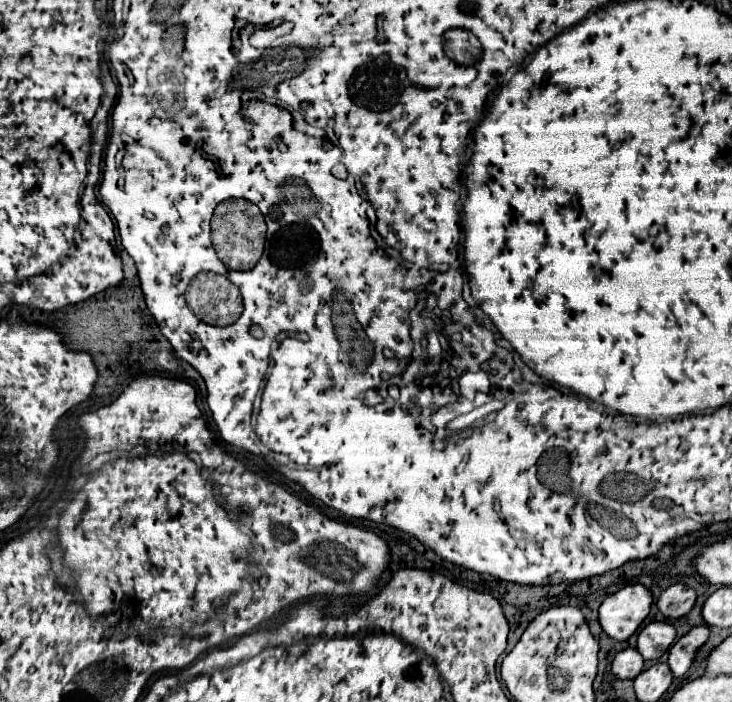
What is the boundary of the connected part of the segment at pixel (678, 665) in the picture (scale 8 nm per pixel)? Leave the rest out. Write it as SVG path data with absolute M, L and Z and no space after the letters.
M697 626L687 636L679 638L679 642L669 650L669 668L675 678L683 678L687 674L687 670L695 662L697 650L707 642L707 638L709 638L709 628Z

